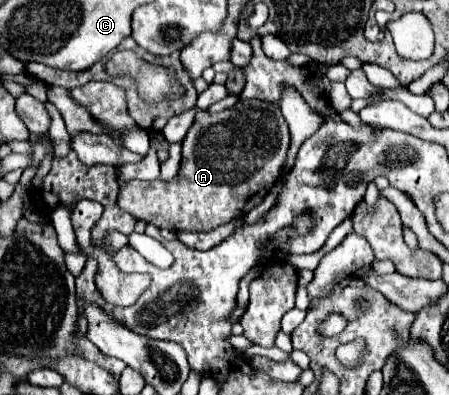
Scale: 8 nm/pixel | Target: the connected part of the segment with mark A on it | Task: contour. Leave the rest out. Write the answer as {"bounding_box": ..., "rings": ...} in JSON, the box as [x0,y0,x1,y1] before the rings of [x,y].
{"bounding_box":[118,100,290,232],"rings":[[[244,100],[244,104],[238,102],[232,108],[222,112],[198,110],[194,124],[190,126],[182,144],[182,164],[180,164],[178,176],[168,182],[130,180],[120,186],[118,206],[128,214],[132,214],[134,218],[150,222],[164,230],[210,232],[212,228],[228,224],[236,218],[242,218],[246,212],[250,212],[252,198],[254,198],[254,206],[258,206],[264,200],[264,196],[270,192],[270,188],[278,182],[282,174],[288,148],[290,148],[288,124],[278,104],[264,102],[264,100]]]}

